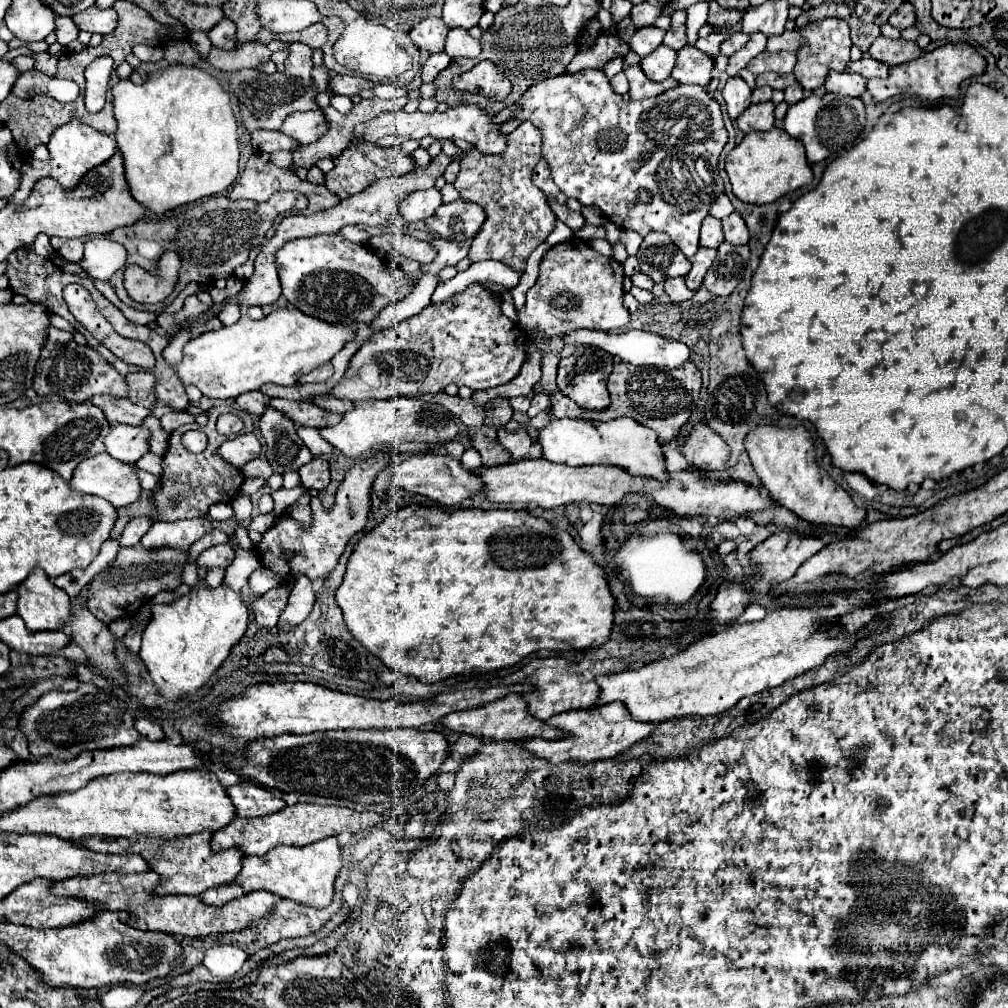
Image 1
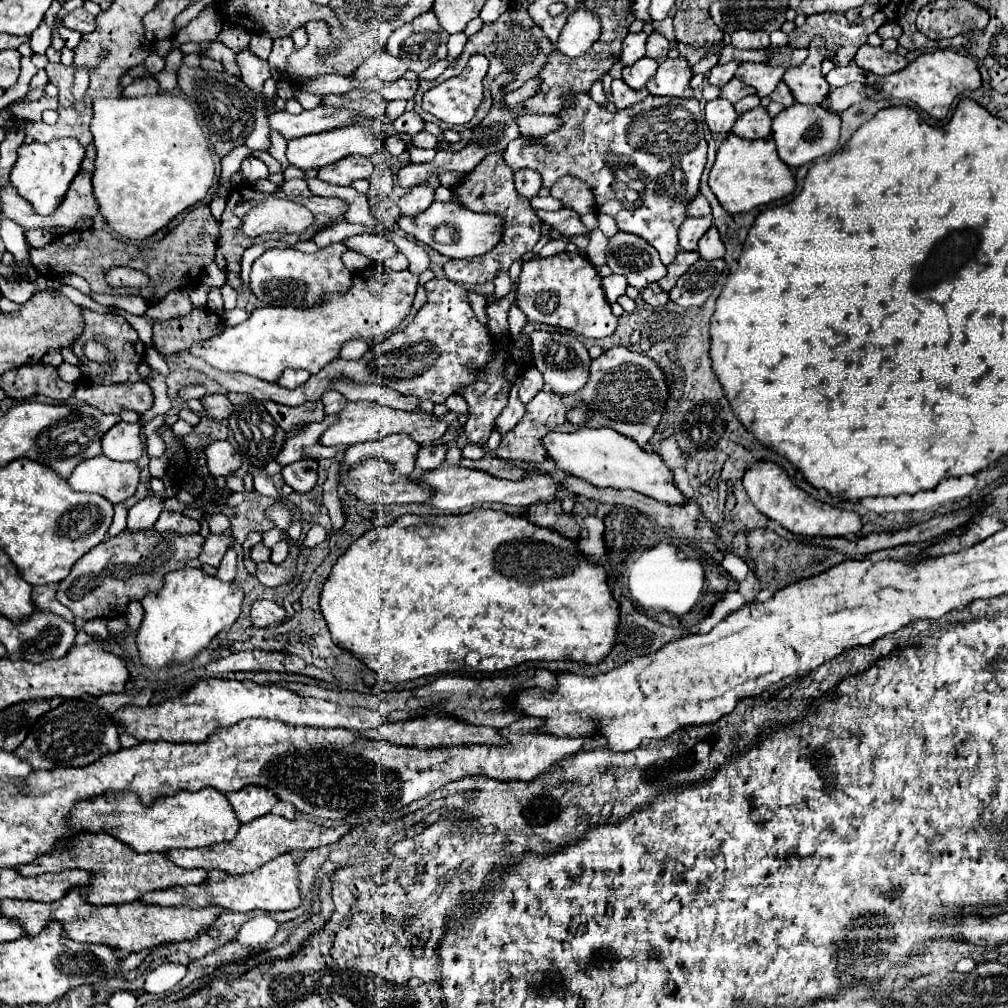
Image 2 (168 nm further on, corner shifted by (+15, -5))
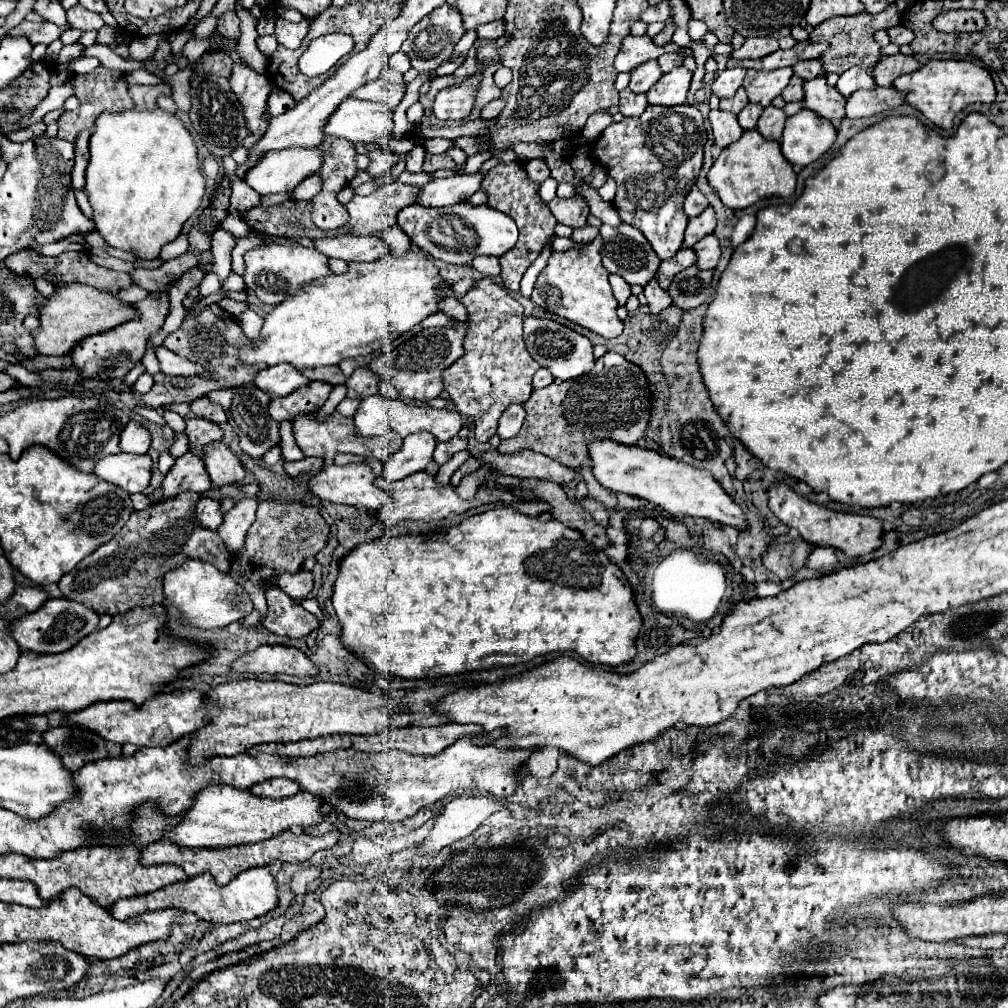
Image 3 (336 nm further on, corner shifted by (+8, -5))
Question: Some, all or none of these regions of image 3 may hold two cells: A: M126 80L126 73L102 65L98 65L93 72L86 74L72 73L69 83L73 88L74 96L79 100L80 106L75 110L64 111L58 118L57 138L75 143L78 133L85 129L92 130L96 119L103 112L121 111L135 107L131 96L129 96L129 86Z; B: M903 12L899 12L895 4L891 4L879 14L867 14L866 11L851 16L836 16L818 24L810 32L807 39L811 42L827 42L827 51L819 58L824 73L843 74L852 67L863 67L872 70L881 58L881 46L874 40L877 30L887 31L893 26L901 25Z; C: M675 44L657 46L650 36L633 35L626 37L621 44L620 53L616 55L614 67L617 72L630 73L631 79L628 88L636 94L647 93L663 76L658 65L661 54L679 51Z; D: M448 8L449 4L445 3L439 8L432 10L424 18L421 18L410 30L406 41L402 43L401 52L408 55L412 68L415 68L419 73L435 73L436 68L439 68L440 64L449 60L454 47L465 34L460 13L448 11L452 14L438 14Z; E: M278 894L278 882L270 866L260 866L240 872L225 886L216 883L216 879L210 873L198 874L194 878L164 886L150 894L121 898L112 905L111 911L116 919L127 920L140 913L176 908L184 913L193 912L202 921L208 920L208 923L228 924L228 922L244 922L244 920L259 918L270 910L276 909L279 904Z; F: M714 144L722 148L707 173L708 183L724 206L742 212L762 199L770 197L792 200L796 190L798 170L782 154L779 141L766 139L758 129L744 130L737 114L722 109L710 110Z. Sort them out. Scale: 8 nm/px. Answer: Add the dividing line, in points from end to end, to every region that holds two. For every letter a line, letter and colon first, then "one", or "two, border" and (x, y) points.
A: one
B: one
C: two, border (656, 59), (648, 59), (629, 72)
D: one
E: one
F: two, border (744, 130), (737, 139), (723, 149)

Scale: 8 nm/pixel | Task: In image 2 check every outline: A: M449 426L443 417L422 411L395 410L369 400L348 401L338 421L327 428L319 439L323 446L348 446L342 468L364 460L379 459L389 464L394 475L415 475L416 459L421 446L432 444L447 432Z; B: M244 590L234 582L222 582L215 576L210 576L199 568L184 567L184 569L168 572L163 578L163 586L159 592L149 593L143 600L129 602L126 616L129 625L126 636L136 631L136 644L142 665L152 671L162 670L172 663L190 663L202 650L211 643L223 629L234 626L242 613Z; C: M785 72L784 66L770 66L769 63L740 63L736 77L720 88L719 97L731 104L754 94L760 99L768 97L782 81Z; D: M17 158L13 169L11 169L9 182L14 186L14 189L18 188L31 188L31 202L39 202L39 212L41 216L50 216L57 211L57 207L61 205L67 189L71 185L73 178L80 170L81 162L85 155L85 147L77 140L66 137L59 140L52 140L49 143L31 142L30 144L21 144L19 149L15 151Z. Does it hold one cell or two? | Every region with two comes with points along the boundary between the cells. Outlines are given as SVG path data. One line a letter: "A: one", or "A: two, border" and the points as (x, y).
A: two, border (348, 446), (357, 442), (380, 439), (397, 432), (408, 434), (420, 446)
B: two, border (140, 601), (143, 616), (137, 631)
C: two, border (735, 77), (742, 83), (749, 85), (755, 93)
D: one

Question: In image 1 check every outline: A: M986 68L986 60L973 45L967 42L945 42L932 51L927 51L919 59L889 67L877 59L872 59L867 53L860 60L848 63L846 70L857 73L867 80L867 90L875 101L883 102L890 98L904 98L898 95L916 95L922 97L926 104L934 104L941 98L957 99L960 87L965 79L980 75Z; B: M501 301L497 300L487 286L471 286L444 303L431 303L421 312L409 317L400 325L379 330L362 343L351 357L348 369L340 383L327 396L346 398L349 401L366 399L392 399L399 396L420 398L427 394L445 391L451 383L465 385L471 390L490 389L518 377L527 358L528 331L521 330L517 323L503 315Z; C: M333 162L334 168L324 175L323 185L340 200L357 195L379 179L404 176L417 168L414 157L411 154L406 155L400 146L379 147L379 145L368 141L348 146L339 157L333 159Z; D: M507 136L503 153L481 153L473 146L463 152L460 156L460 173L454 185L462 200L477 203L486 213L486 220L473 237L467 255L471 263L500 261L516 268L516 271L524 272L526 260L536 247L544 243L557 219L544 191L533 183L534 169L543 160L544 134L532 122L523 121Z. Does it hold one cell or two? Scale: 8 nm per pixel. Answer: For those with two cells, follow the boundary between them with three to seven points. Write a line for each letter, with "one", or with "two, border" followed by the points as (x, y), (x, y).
A: two, border (889, 67), (888, 73), (884, 78), (873, 77), (867, 80)
B: one
C: one
D: one

